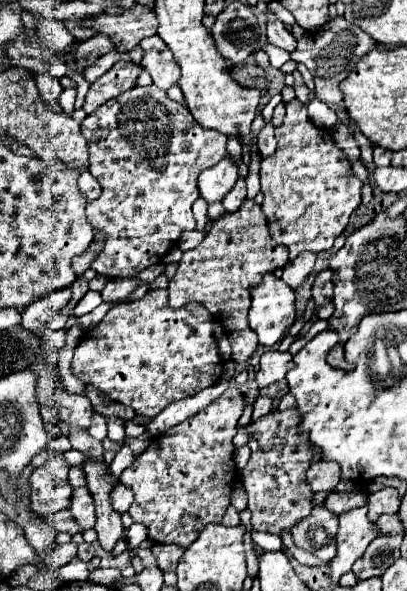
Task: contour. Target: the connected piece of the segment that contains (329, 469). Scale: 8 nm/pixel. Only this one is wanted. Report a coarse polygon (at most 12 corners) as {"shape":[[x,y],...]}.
{"shape":[[318,461],[306,471],[314,493],[334,491],[340,481],[338,465]]}

